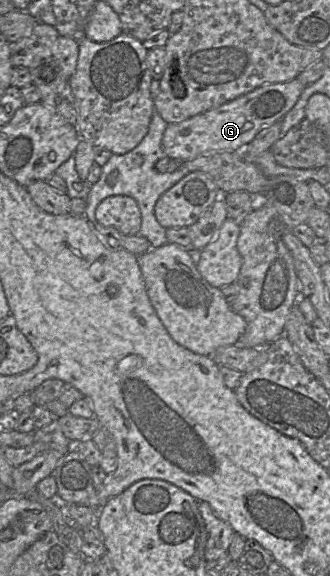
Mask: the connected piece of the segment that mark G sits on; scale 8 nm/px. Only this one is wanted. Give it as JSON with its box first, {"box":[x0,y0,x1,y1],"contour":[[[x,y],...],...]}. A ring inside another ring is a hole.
{"box":[162,79,305,162],"contour":[[[298,79],[260,86],[230,102],[179,123],[168,124],[162,139],[167,157],[186,162],[218,152],[241,152],[264,128],[281,121],[294,107],[305,85]]]}

